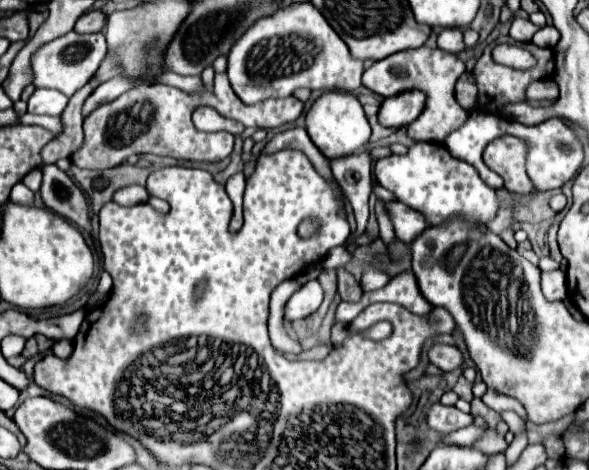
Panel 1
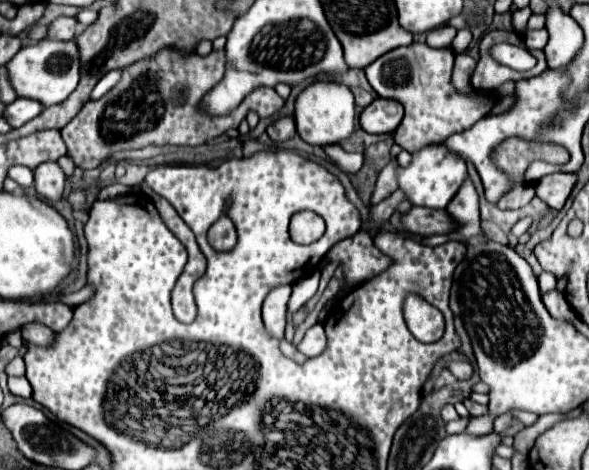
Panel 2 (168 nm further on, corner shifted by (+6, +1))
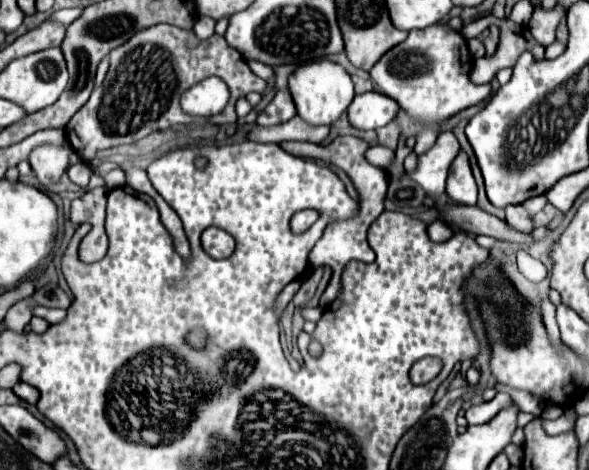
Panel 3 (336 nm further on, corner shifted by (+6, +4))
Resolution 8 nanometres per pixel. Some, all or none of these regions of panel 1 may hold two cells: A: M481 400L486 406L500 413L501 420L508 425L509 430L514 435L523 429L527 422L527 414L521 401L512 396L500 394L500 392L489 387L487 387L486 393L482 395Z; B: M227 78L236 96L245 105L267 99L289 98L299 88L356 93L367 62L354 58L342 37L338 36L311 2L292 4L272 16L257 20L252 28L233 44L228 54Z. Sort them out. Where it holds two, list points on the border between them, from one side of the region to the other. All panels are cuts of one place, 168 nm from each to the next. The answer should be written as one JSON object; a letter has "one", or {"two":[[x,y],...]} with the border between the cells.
{"A":{"two":[[499,412],[511,409],[525,422]]},"B":"one"}

